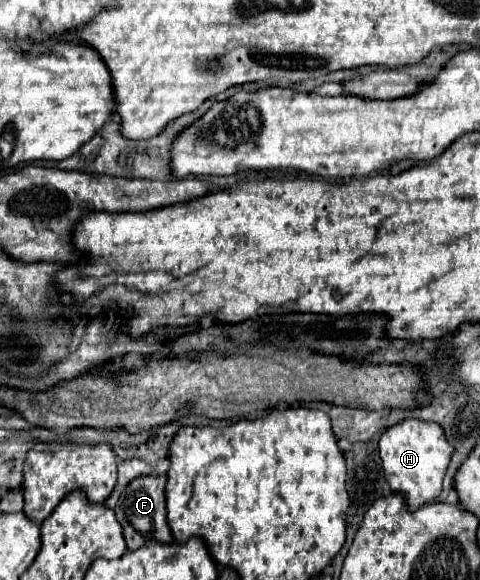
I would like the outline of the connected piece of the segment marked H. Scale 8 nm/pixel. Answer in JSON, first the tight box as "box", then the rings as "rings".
{"box":[379,418,455,510],"rings":[[[405,418],[403,422],[387,428],[379,440],[379,454],[385,472],[385,480],[393,492],[401,492],[407,498],[411,510],[433,502],[441,494],[445,470],[451,462],[455,448],[449,444],[443,428],[437,422]]]}

